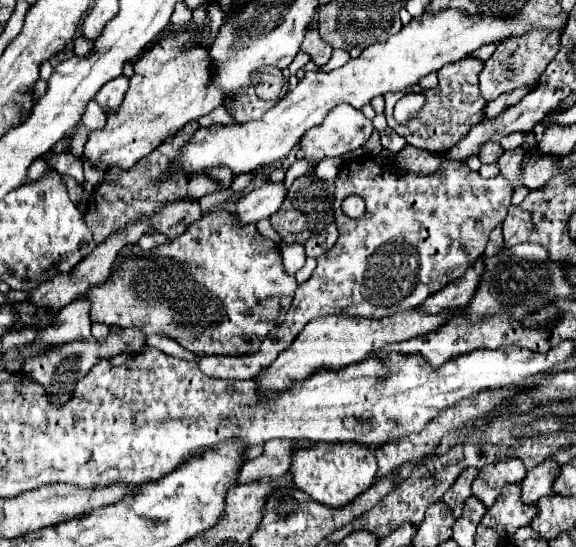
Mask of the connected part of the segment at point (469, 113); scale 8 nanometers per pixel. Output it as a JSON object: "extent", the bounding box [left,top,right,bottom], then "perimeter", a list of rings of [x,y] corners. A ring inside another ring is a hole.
{"extent":[386,58,486,152],"perimeter":[[[466,58],[460,60],[456,64],[448,64],[444,68],[438,70],[438,86],[432,90],[420,90],[418,86],[412,86],[408,90],[402,92],[388,92],[386,100],[386,118],[388,118],[388,126],[392,126],[400,136],[406,138],[408,144],[422,148],[422,150],[430,150],[430,152],[446,152],[446,148],[452,148],[458,140],[462,140],[462,136],[466,136],[466,132],[470,132],[470,128],[478,122],[484,120],[482,116],[482,108],[486,108],[486,100],[482,100],[480,88],[478,88],[478,72],[482,72],[482,60],[478,58]],[[410,92],[418,92],[426,96],[426,104],[422,106],[422,110],[410,118],[406,124],[398,124],[392,116],[394,104],[410,94]]]}

